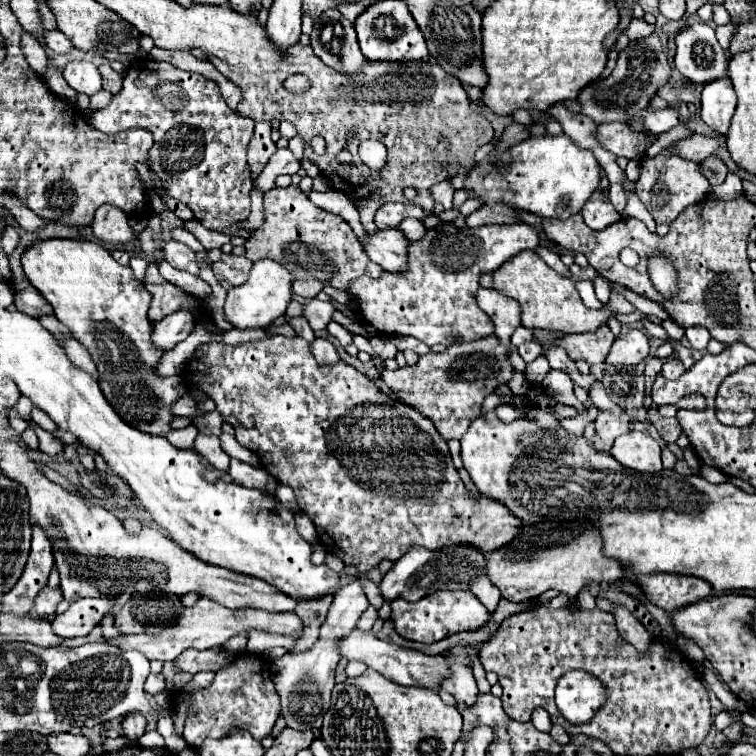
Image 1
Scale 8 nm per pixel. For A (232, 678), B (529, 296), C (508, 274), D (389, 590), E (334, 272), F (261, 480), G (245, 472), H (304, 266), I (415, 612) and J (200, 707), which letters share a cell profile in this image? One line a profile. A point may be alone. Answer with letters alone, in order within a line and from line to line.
A J
B C
D
E H
F G
I

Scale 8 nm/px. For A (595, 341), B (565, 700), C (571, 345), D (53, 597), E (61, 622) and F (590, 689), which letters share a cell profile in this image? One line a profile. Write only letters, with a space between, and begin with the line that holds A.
A C
B F
D
E

